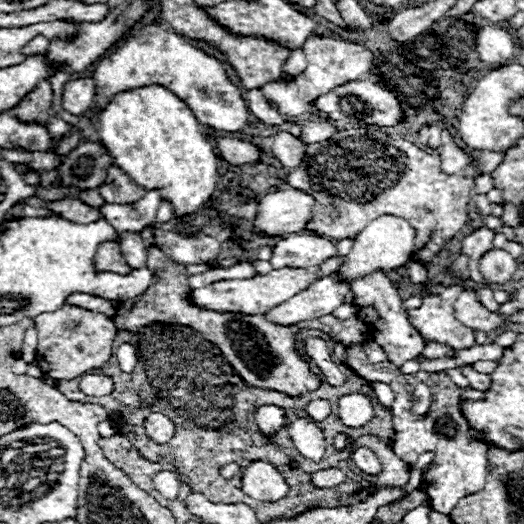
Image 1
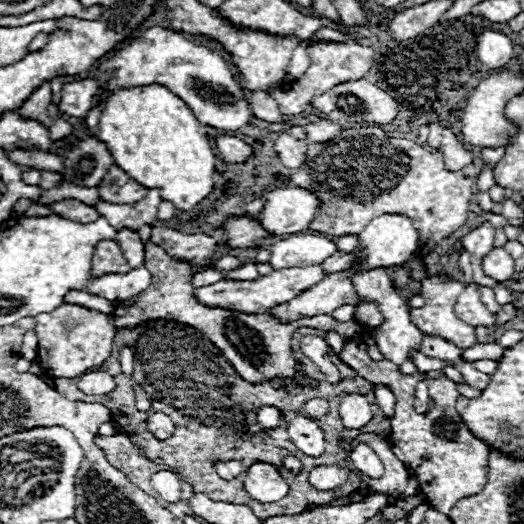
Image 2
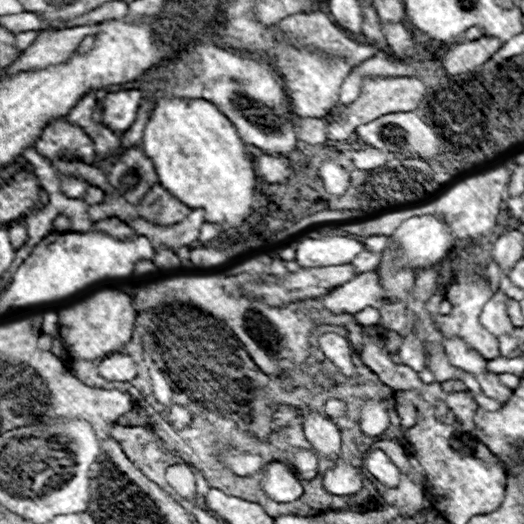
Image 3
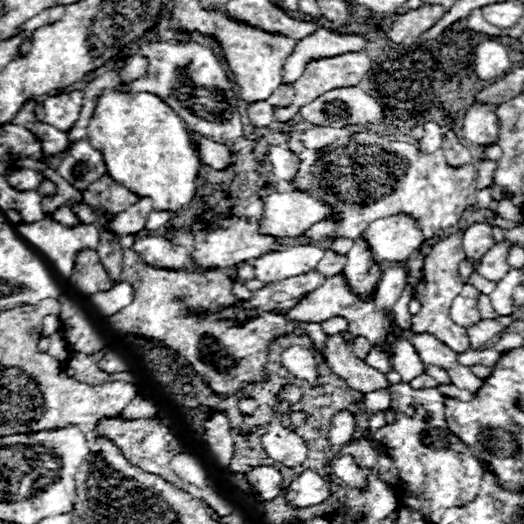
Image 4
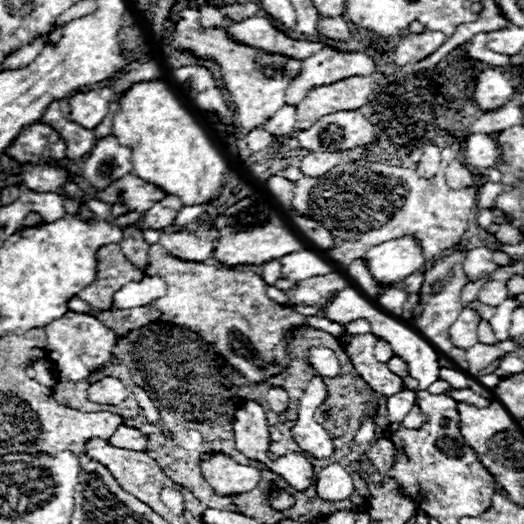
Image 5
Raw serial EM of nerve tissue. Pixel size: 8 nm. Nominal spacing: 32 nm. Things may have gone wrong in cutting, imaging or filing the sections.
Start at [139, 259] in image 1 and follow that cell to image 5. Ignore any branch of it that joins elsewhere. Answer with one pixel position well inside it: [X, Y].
[133, 245]

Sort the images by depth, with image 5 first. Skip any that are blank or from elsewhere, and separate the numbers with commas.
5, 4, 3, 2, 1

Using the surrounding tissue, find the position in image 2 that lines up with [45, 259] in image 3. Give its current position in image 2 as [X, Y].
[5, 243]

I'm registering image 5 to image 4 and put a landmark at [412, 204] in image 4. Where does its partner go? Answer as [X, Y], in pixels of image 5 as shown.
[409, 230]

